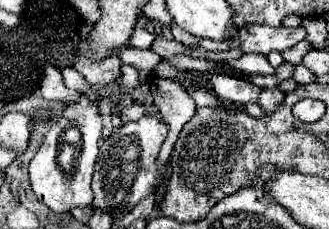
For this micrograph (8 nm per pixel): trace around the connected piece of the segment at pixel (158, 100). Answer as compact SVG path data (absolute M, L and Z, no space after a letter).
M156 78L156 86L158 86L158 94L152 94L154 104L160 108L164 120L168 122L168 128L170 128L170 134L158 154L158 170L160 170L160 176L164 176L164 166L170 158L172 146L174 146L180 130L184 128L184 124L194 116L196 104L184 92L184 88L180 88L178 82L170 82L166 78Z

